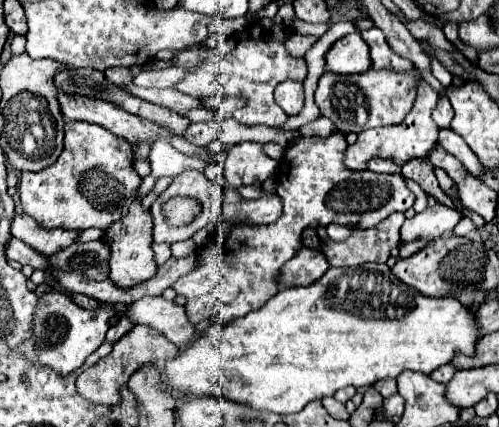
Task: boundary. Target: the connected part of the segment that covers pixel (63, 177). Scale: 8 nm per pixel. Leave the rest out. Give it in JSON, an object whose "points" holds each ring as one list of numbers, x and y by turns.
{"points":[[66,123,66,137,64,137,64,151,58,161,38,173,24,171,20,177,20,203,24,213,34,217,38,225,44,229,70,229,70,231,84,231,88,227,96,227,104,231,104,241,110,247,110,279,116,281,120,287,132,287,140,281,146,281,156,275,154,251,152,251,152,231,154,219,150,209,142,207,142,197,138,187,142,177,136,173,132,163,132,147,126,139,116,137,112,131,92,125,92,123]]}

